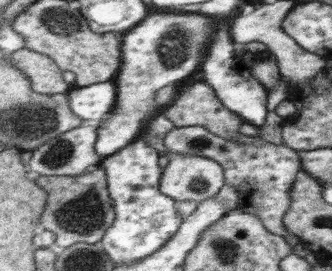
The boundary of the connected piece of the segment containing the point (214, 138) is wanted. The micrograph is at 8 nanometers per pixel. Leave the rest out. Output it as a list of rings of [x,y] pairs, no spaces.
[[[200,125],[184,128],[175,126],[163,138],[166,149],[171,153],[203,156],[220,162],[225,169],[225,184],[235,186],[238,191],[237,207],[243,212],[257,215],[269,232],[279,236],[289,233],[282,219],[291,203],[291,186],[302,167],[298,150],[270,142],[255,146],[237,140],[227,141]]]

